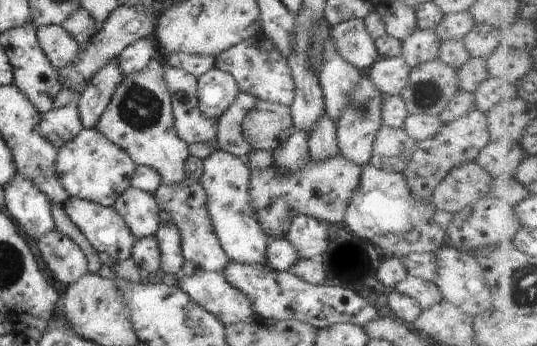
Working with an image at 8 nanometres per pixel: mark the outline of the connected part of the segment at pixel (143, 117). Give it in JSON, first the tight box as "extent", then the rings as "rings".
{"extent":[96,60,189,186],"rings":[[[151,60],[142,70],[125,76],[123,84],[119,84],[115,88],[117,92],[113,92],[113,98],[111,98],[111,102],[103,112],[101,119],[97,122],[96,128],[112,144],[125,150],[136,165],[145,164],[147,167],[153,168],[159,174],[161,184],[179,186],[186,179],[183,164],[185,163],[185,158],[189,156],[189,152],[187,144],[177,137],[175,128],[173,128],[171,96],[167,82],[165,82],[164,68],[157,60]]]}

